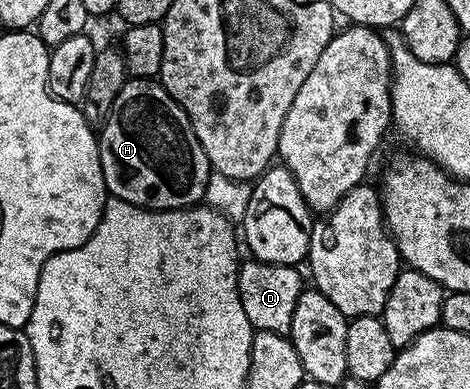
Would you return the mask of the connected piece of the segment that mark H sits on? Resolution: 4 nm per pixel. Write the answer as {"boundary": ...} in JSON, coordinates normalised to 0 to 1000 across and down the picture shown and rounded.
{"boundary":[[[274,203],[264,211],[226,316],[211,334],[209,360],[217,450],[238,506],[300,527],[304,537],[396,537],[436,514],[434,494],[447,447],[438,388],[430,388],[430,368],[421,368],[413,347],[413,326],[396,285],[387,285],[347,219],[330,206]]]}

